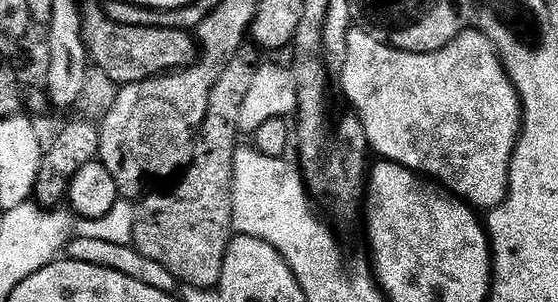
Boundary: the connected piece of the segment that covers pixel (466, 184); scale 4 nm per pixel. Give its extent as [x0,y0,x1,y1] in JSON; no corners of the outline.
[339,27,523,211]

